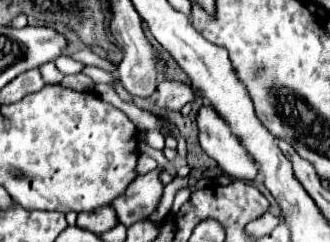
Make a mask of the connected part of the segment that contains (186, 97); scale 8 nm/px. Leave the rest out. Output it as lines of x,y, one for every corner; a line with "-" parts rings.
161,80
157,86
157,106
167,110
181,110
187,102
193,102
197,96
197,90
191,84
185,82
173,82
173,80

